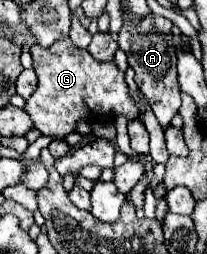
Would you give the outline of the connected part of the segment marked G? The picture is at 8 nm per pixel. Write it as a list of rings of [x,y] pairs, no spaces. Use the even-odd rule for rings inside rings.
[[[63,39],[63,43],[55,43],[55,47],[31,47],[33,55],[33,69],[39,77],[37,91],[25,103],[25,113],[31,117],[33,127],[39,129],[43,135],[65,137],[75,129],[79,117],[111,117],[113,115],[127,115],[127,119],[137,119],[139,111],[129,97],[127,83],[123,73],[115,67],[113,61],[99,63],[87,55],[85,49],[77,49],[71,39]]]

